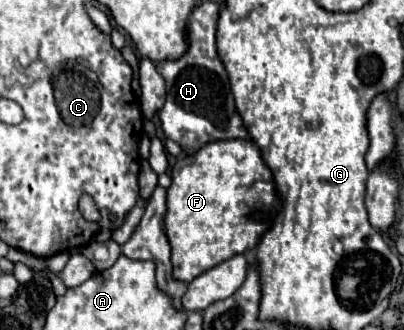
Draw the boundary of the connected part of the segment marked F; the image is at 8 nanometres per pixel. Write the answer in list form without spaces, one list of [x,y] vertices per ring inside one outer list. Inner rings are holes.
[[[251,140],[209,142],[197,154],[177,160],[171,170],[167,212],[163,216],[163,230],[171,246],[173,278],[191,282],[231,256],[255,248],[267,230],[267,222],[255,220],[251,214],[257,210],[273,214],[277,206],[279,196],[273,186],[273,174]]]

